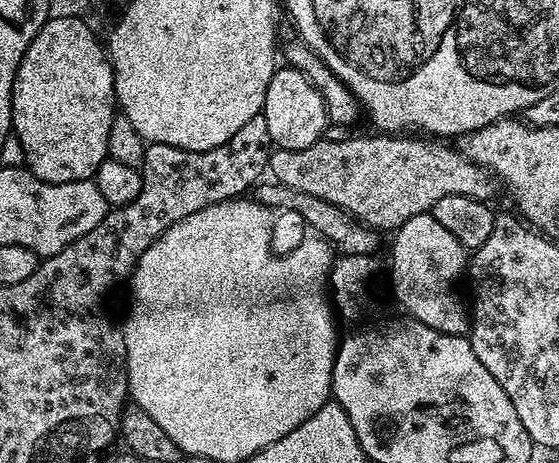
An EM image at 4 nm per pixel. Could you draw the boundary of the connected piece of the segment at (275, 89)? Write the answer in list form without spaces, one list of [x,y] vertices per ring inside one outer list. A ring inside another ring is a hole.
[[[278,67],[273,70],[271,83],[267,83],[267,99],[263,116],[267,119],[267,131],[278,149],[302,149],[311,147],[311,143],[326,136],[325,125],[330,124],[329,116],[323,103],[323,95],[298,69]]]

